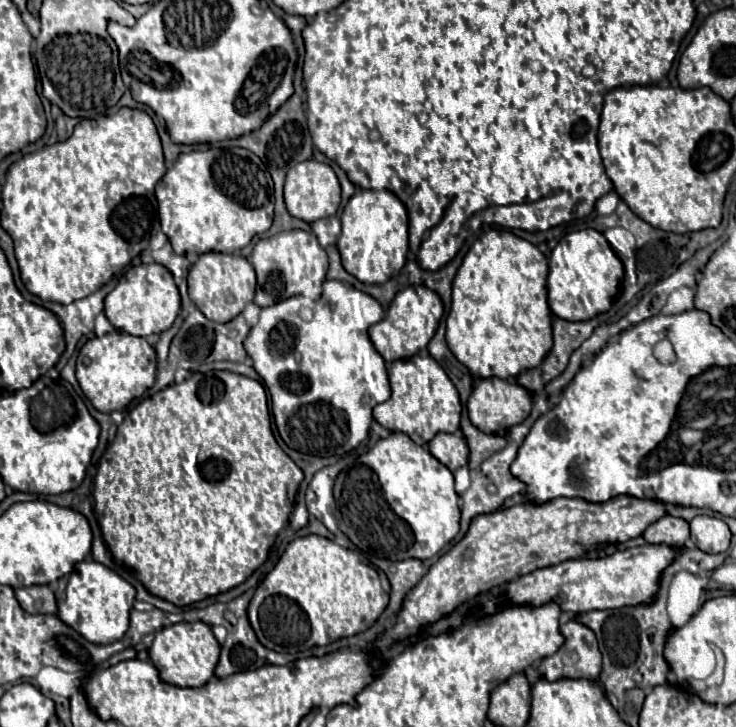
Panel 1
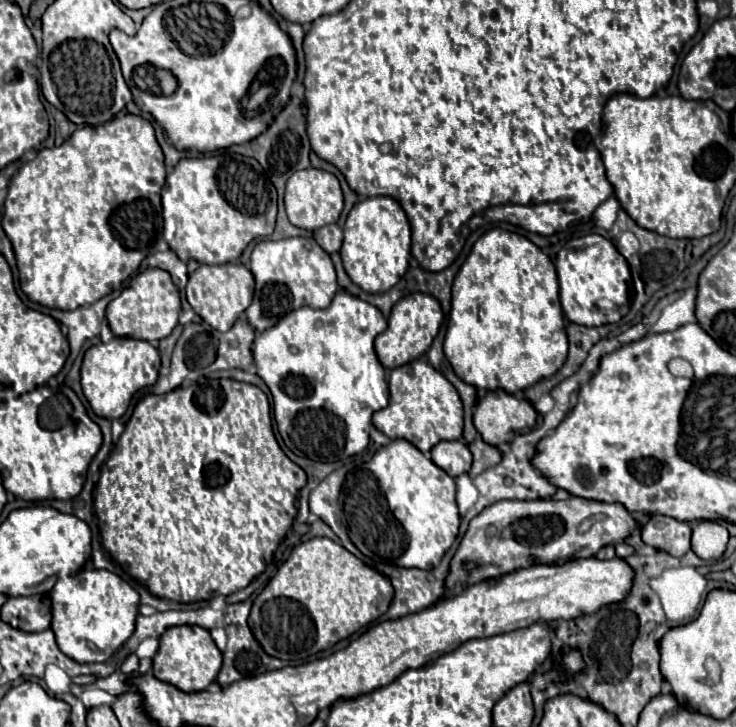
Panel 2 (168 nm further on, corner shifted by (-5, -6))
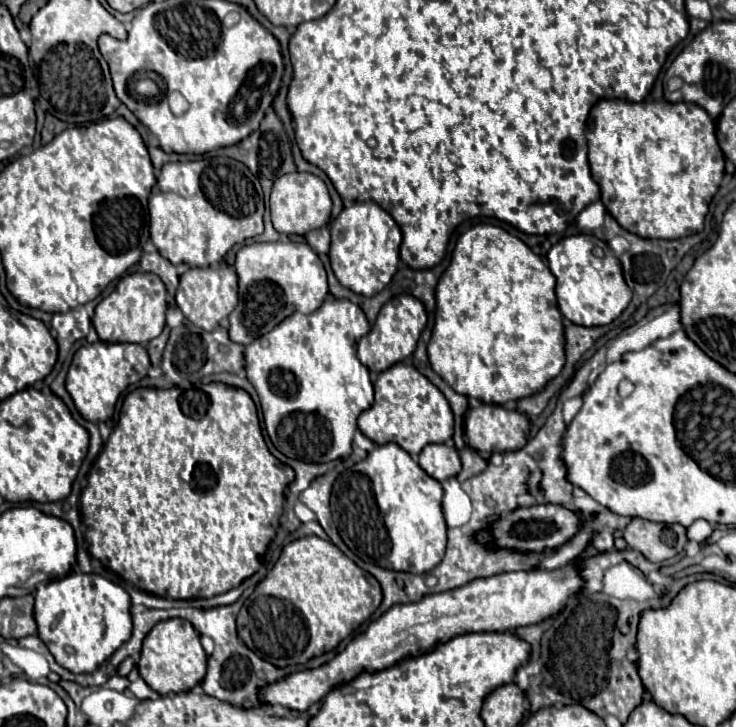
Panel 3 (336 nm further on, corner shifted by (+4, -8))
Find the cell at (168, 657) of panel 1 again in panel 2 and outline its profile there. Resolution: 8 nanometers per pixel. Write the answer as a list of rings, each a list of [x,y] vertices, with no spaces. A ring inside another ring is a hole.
[[[192,625],[170,627],[160,637],[160,649],[154,657],[154,675],[160,681],[170,683],[184,693],[204,691],[216,679],[220,667],[222,667],[222,653],[214,645],[214,641],[206,629],[192,627]]]

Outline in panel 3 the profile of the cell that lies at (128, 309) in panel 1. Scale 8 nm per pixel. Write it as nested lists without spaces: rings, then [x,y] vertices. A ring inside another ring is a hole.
[[[129,273],[125,275],[115,291],[99,301],[93,315],[93,327],[101,341],[107,343],[149,343],[161,335],[165,327],[167,291],[163,281],[153,273]]]

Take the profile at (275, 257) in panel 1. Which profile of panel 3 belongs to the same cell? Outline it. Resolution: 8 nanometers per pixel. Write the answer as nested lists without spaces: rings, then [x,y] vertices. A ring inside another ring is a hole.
[[[275,241],[245,245],[237,251],[235,271],[239,275],[239,303],[229,315],[229,339],[241,345],[249,345],[259,335],[269,333],[295,311],[313,313],[329,293],[325,267],[307,243]]]

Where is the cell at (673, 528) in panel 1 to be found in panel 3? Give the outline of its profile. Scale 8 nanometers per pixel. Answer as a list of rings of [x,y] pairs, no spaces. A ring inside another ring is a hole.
[[[631,519],[631,523],[623,531],[623,539],[631,549],[637,549],[645,559],[649,561],[665,561],[677,555],[677,549],[673,545],[667,545],[661,539],[665,525],[653,523],[645,519]]]

